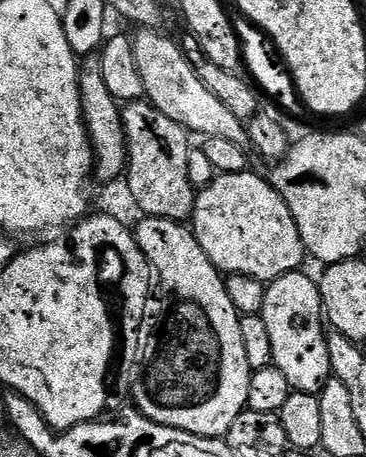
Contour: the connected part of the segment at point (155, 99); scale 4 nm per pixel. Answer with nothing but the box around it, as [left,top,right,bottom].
[132,29,247,145]

